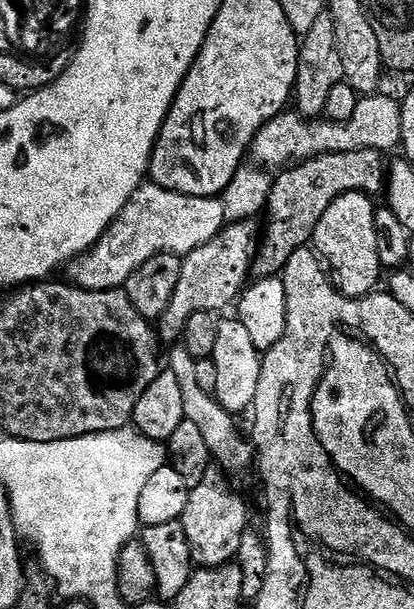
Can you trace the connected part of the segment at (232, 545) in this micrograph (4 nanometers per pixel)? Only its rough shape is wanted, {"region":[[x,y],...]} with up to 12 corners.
{"region":[[221,470],[191,487],[180,522],[195,568],[238,558],[246,503]]}

